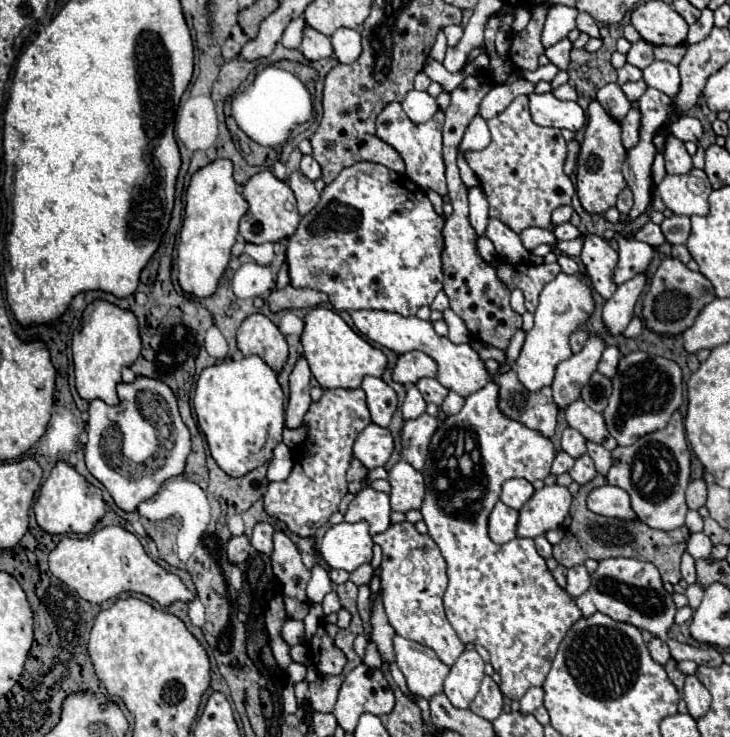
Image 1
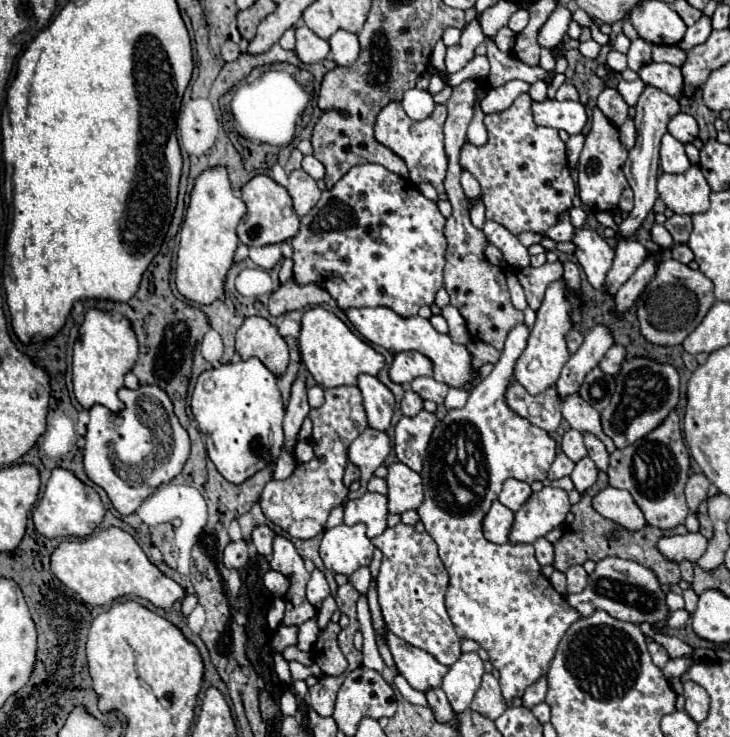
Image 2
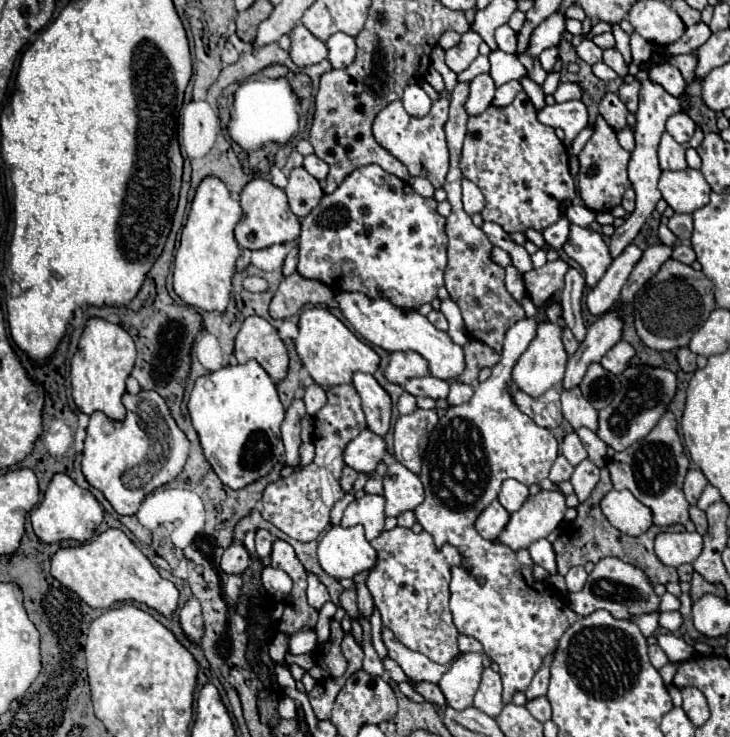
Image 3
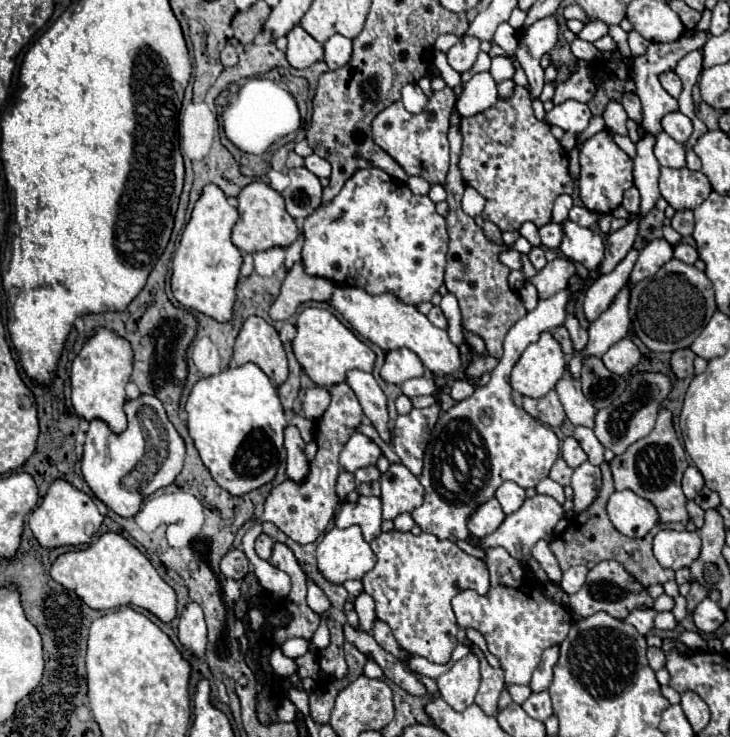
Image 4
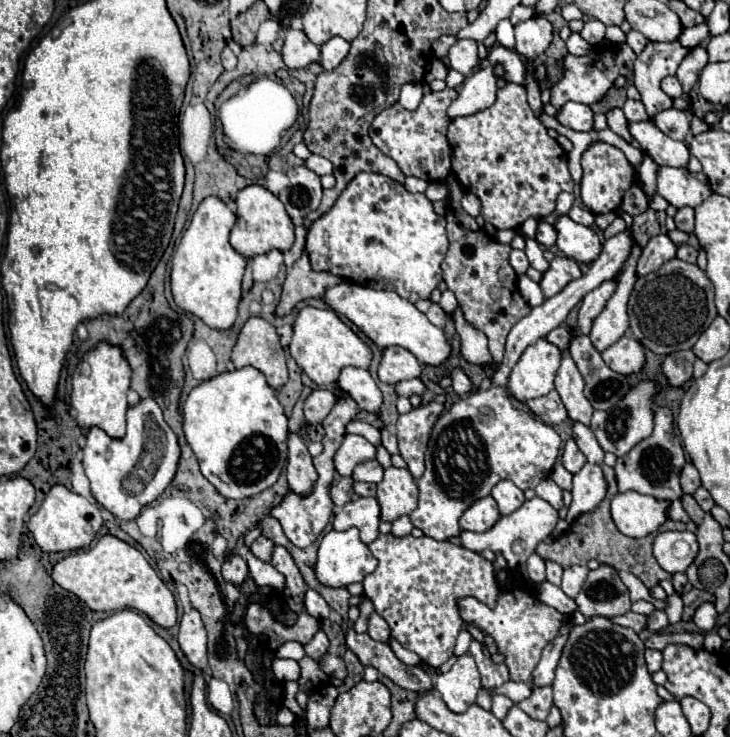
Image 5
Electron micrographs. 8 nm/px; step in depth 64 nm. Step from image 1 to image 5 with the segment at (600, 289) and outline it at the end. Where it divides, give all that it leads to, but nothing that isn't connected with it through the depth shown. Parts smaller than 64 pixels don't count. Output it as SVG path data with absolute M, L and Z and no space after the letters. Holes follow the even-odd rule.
M568 216L558 218L554 228L558 232L556 246L564 252L564 256L586 264L592 264L600 256L602 242L592 228L576 224Z

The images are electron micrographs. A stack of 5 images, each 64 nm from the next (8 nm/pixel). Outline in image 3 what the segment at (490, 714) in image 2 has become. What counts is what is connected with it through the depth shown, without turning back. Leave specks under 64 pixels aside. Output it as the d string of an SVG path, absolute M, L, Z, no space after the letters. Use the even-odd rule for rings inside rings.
M486 668L482 674L482 684L474 696L474 706L478 710L482 710L484 714L496 718L504 704L502 704L502 682L500 682L500 674L494 672L492 668Z

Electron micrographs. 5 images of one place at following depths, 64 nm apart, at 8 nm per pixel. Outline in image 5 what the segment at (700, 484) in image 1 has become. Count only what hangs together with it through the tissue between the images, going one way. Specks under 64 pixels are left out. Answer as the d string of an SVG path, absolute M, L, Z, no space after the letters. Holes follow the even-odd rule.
M686 464L682 474L680 474L680 484L682 484L682 490L684 494L694 494L698 488L700 488L700 474L698 470L694 468L694 464Z

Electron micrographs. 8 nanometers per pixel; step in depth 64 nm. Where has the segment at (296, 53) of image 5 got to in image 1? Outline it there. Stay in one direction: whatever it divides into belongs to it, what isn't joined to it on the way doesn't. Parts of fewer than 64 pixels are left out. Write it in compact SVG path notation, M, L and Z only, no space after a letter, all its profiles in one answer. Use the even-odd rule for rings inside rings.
M310 26L304 30L304 40L302 40L300 50L308 60L322 60L322 58L330 58L334 54L330 38Z

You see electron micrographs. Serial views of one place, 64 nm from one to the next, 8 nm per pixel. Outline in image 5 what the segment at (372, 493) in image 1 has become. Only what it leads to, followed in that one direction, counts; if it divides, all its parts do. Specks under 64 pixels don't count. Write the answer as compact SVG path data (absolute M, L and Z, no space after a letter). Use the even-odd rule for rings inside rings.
M358 498L336 510L334 530L348 530L356 526L364 544L370 544L378 538L380 524L380 506L376 498Z

